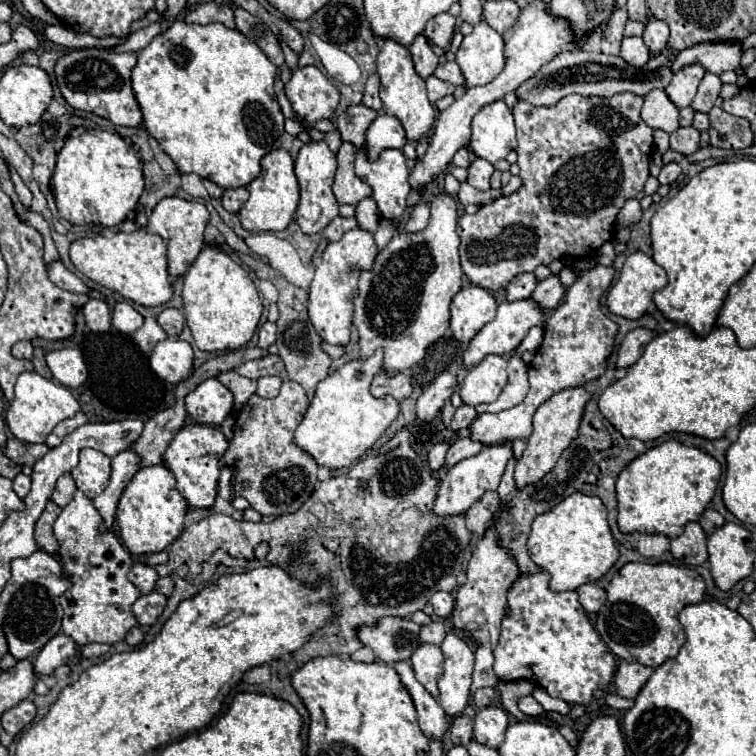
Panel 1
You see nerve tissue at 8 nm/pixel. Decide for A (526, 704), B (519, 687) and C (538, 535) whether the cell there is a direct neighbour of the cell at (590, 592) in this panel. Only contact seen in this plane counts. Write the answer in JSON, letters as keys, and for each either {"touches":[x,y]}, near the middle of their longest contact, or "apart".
{"A":"apart","B":"apart","C":{"touches":[586,583]}}

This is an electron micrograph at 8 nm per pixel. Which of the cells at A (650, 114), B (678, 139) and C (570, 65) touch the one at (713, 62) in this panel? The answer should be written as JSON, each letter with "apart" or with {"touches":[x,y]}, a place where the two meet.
{"A":"apart","B":"apart","C":{"touches":[671,66]}}

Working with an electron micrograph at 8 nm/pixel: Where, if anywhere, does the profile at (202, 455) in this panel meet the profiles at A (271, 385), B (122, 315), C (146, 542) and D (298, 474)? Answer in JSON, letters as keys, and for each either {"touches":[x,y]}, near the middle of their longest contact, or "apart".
{"A":"apart","B":"apart","C":{"touches":[176,484]},"D":{"touches":[223,454]}}

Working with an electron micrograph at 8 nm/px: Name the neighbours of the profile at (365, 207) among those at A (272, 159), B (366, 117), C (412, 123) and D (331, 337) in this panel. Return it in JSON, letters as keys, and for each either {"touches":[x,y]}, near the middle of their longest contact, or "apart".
{"A":"apart","B":"apart","C":"apart","D":{"touches":[365,229]}}

